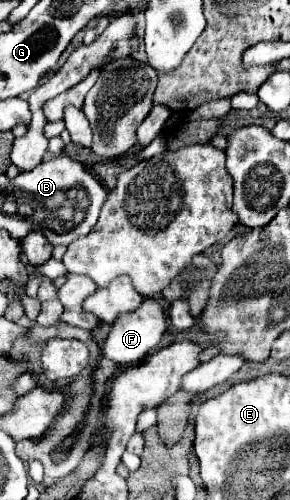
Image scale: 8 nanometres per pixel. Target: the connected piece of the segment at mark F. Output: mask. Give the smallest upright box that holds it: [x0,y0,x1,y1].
[103,298,167,364]

